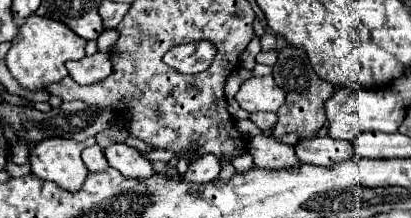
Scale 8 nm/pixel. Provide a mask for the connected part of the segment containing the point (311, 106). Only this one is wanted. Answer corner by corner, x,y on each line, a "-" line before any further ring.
285,47
279,53
279,59
277,59
275,67
273,67
273,79
285,91
287,103
277,113
279,121
273,127
271,137
277,139
277,141
281,141
281,137
289,135
289,133
295,133
299,137
299,141
301,139
313,139
313,137
317,137
319,129
327,123
323,103
331,97
333,85
327,85
323,79
319,79
317,73
311,67
307,55
301,49
295,49
295,47

